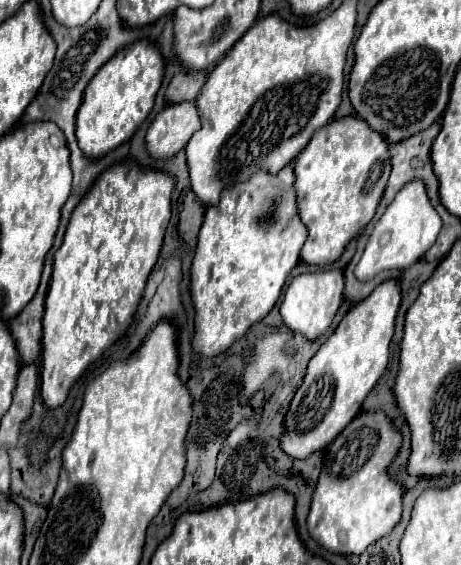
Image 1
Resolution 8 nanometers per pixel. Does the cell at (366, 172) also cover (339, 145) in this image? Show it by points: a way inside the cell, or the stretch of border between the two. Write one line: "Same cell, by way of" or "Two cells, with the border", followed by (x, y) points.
Same cell, by way of (355, 155)

